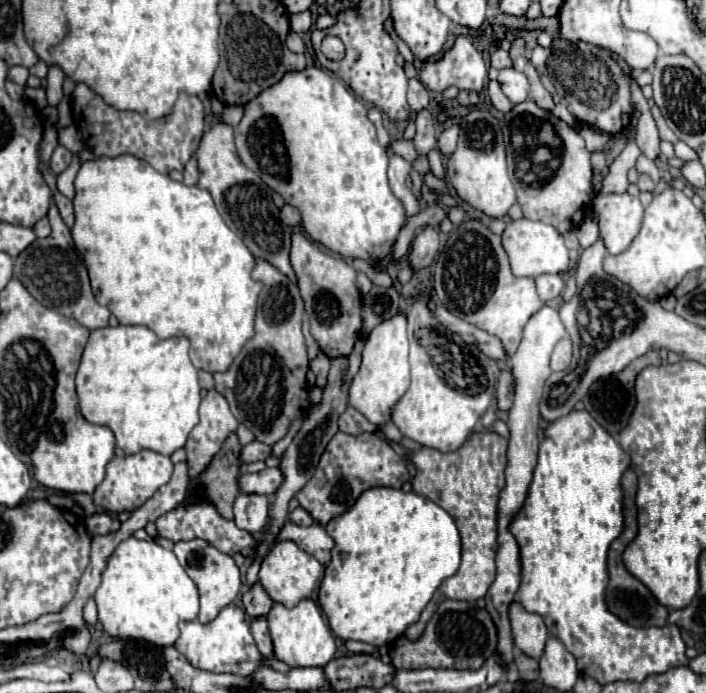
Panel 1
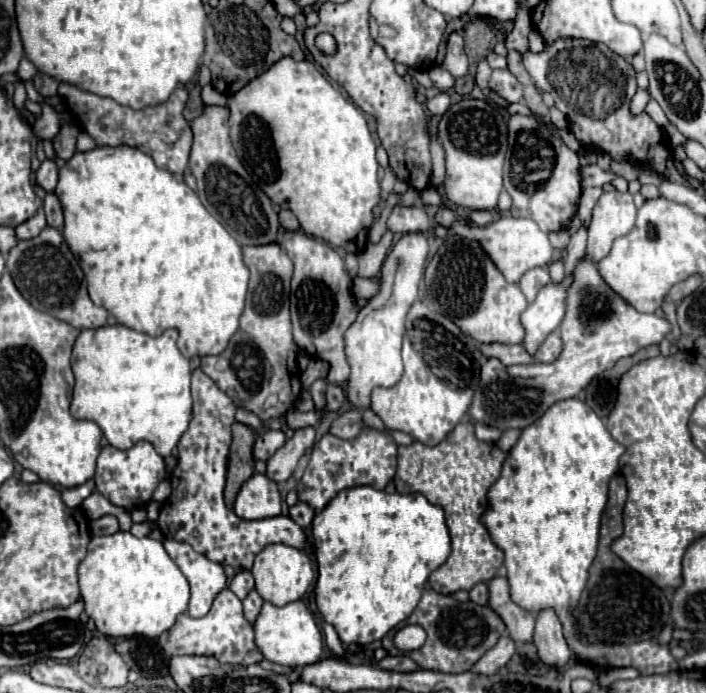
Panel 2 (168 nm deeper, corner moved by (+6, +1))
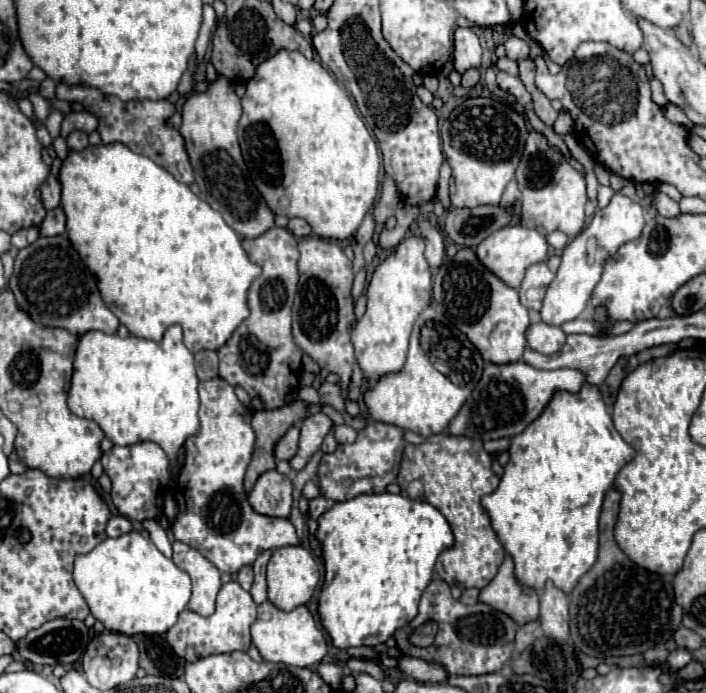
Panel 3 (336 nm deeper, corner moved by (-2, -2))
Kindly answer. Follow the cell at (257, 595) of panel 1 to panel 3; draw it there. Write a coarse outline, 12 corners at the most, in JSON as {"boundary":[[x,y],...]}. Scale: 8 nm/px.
{"boundary":[[252,567],[238,571],[238,583],[242,589],[250,591],[254,573]]}

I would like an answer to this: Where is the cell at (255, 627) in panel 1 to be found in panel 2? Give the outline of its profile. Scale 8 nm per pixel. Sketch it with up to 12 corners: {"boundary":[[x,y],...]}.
{"boundary":[[252,590],[244,602],[244,616],[254,622],[262,608],[260,594]]}

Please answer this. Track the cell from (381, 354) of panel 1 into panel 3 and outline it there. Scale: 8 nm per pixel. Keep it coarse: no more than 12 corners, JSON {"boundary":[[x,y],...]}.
{"boundary":[[404,239],[374,269],[352,331],[368,383],[402,371],[430,305],[424,239]]}

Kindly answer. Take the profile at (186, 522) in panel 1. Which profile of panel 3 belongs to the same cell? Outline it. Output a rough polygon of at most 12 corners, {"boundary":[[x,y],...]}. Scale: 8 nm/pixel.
{"boundary":[[200,381],[200,433],[178,477],[178,541],[236,575],[300,545],[242,489],[252,411]]}

